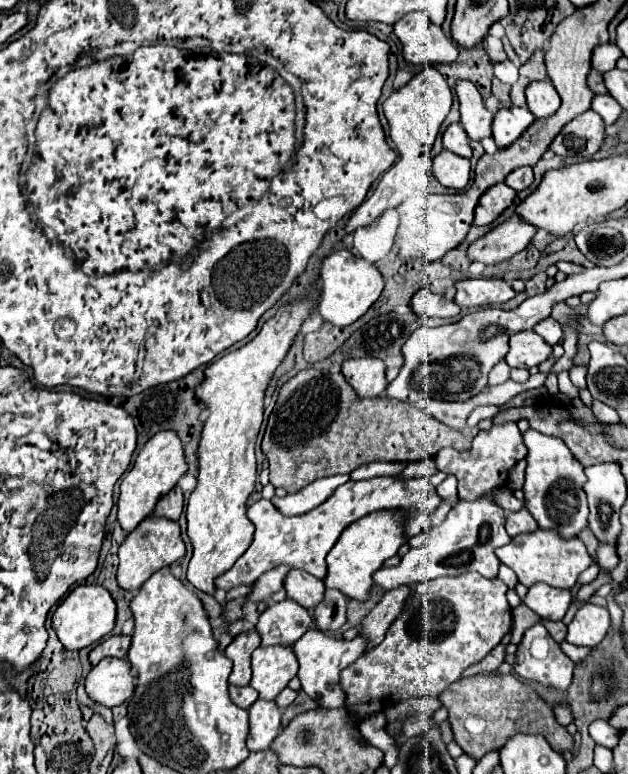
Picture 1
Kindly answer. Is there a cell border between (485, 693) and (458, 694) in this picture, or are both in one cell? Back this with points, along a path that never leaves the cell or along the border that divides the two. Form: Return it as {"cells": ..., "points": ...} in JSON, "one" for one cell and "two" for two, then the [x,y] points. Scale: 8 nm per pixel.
{"cells":"one","points":[[471,693]]}

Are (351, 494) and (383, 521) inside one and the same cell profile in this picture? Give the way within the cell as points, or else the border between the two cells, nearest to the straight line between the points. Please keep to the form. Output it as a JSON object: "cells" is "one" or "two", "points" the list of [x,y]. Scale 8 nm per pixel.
{"cells":"two","points":[[339,536],[341,536],[347,526],[354,524],[357,520],[367,516],[367,514],[394,510],[404,511],[406,514],[403,534],[408,541]]}

